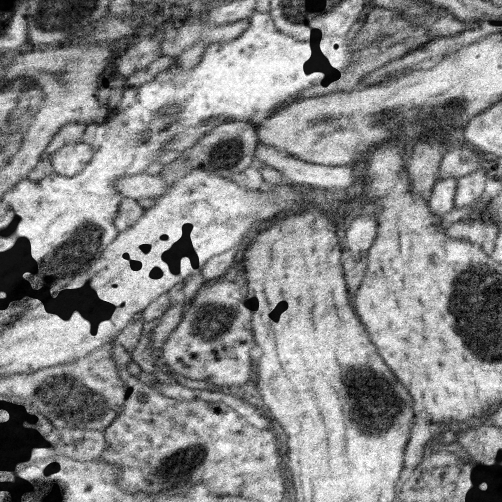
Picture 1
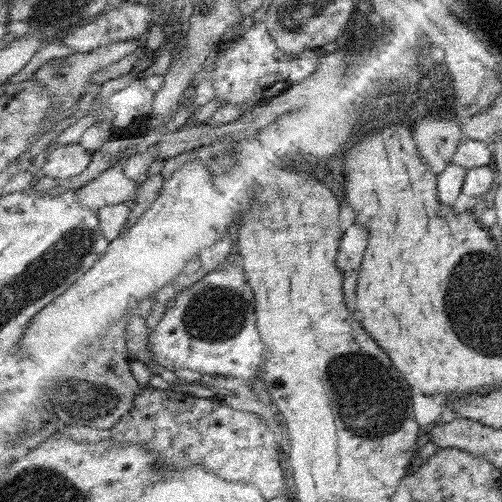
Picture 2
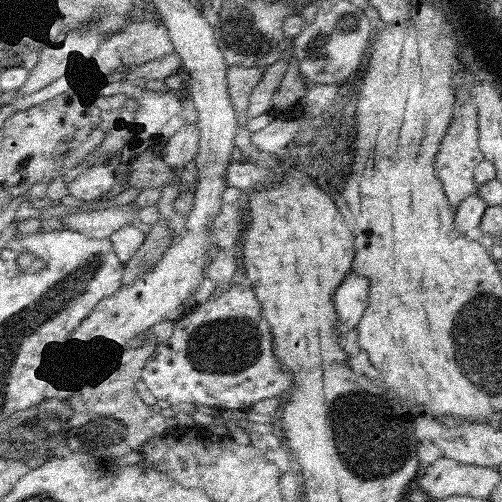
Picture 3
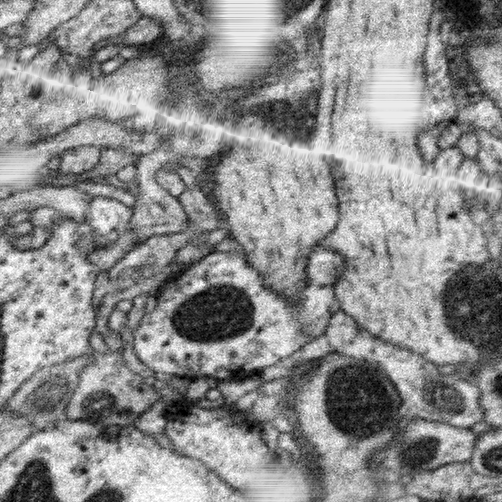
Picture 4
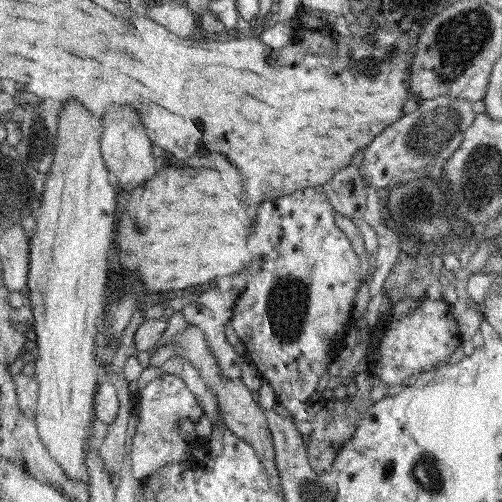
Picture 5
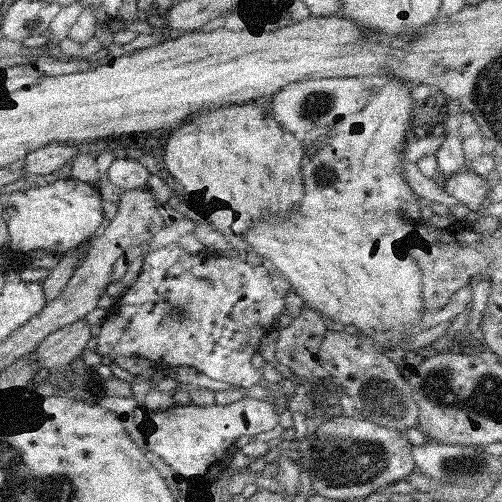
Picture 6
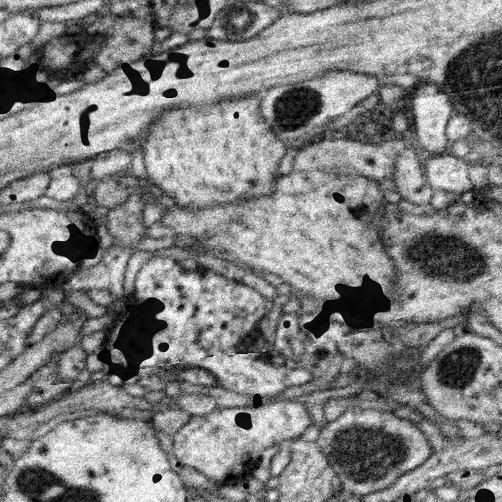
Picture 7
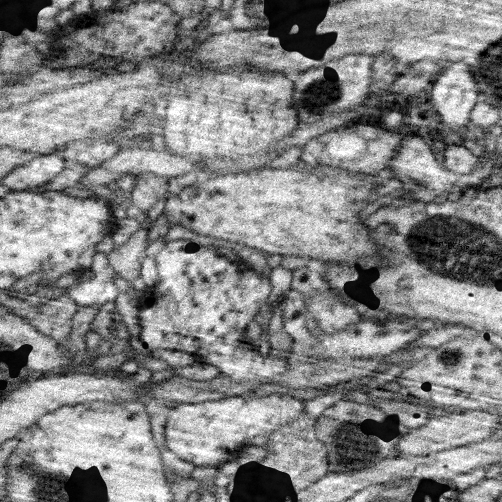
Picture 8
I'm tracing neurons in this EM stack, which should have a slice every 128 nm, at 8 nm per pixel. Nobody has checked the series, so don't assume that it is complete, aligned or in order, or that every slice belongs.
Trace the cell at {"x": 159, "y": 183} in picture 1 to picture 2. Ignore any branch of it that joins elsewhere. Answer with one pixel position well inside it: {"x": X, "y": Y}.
{"x": 112, "y": 187}

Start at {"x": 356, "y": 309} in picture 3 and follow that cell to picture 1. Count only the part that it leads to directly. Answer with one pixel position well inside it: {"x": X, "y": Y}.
{"x": 362, "y": 233}

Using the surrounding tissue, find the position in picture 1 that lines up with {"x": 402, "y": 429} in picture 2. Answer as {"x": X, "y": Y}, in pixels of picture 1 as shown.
{"x": 398, "y": 433}

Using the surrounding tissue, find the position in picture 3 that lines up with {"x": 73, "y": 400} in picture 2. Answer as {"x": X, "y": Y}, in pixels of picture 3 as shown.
{"x": 81, "y": 430}

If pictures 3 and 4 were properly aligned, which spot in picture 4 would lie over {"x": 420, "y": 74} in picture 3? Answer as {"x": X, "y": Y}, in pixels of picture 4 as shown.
{"x": 389, "y": 36}

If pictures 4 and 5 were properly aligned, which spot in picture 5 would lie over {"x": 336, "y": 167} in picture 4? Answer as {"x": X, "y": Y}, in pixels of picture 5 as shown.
{"x": 204, "y": 160}

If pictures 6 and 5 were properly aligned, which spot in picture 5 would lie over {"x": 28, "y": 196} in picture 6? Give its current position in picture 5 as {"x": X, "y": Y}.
{"x": 138, "y": 442}

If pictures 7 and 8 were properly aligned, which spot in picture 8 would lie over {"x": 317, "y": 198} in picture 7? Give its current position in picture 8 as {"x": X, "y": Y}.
{"x": 340, "y": 187}

